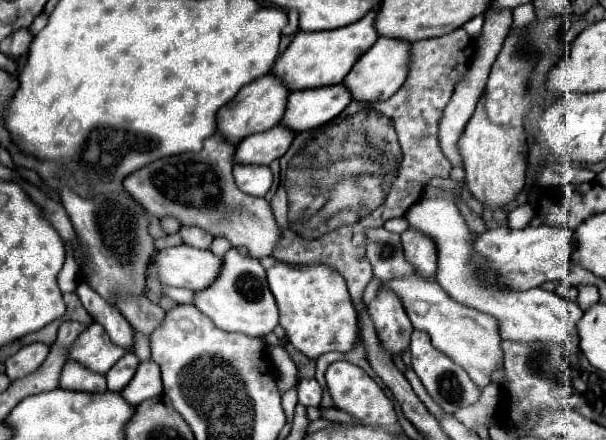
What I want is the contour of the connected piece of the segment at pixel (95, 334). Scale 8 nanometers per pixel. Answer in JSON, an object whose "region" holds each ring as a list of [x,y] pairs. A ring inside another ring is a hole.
{"region":[[[92,323],[88,329],[84,329],[76,341],[68,347],[68,361],[76,361],[84,367],[88,367],[94,373],[106,373],[126,351],[122,347],[116,347],[104,327],[98,323]]]}

